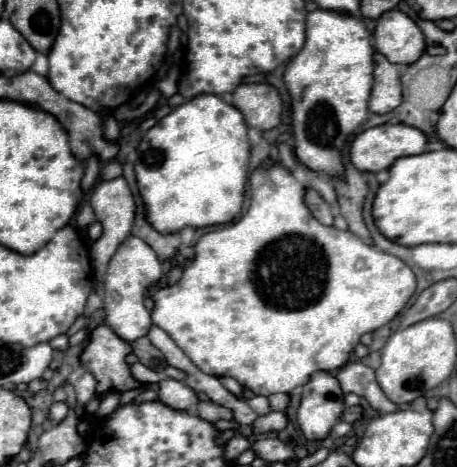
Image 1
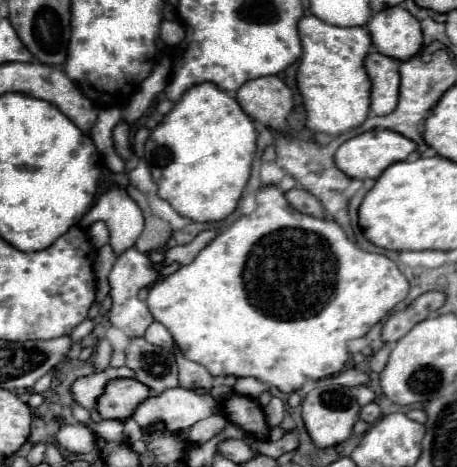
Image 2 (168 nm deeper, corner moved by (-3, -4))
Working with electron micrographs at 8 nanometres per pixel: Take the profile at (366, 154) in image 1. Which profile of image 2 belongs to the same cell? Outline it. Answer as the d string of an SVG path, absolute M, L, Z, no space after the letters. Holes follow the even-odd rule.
M367 131L361 133L349 141L345 141L337 151L335 151L335 165L341 169L347 177L351 179L377 179L391 163L405 161L409 153L415 151L415 143L395 131Z

